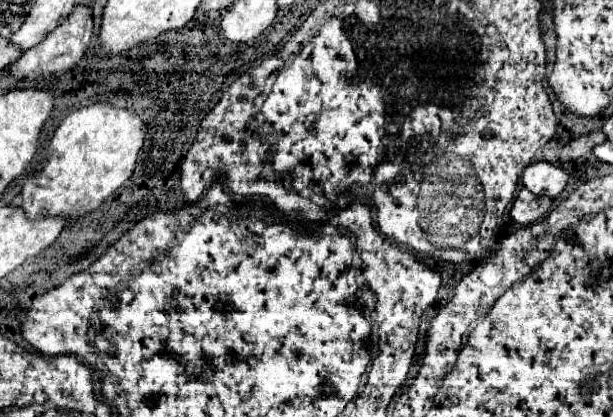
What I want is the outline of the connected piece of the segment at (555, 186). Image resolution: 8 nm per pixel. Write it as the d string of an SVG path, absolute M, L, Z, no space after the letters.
M550 161L530 163L522 173L522 183L536 195L558 197L568 183L568 171Z

